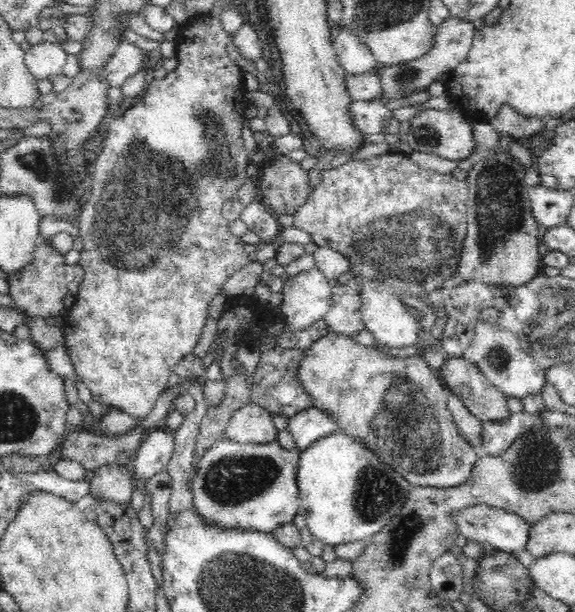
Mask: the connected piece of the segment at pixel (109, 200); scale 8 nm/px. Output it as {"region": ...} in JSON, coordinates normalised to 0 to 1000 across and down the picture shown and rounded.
{"region":[[[365,28],[337,36],[327,34],[301,62],[304,75],[310,75],[306,113],[296,116],[282,131],[268,129],[256,141],[256,149],[231,165],[230,173],[212,190],[195,194],[181,219],[181,242],[170,252],[165,271],[158,275],[160,309],[143,340],[137,363],[137,386],[146,397],[137,431],[148,441],[146,461],[139,464],[132,490],[123,500],[125,507],[110,520],[115,567],[132,605],[134,619],[160,639],[165,655],[228,678],[237,685],[237,694],[243,694],[257,683],[257,676],[271,663],[271,655],[292,634],[292,619],[303,609],[310,592],[337,572],[351,536],[358,529],[362,497],[384,477],[386,466],[397,453],[437,426],[437,417],[426,410],[421,389],[400,379],[398,359],[390,355],[388,345],[393,328],[412,320],[412,310],[435,268],[433,247],[424,239],[419,217],[426,157],[423,116],[393,85],[393,74],[402,62],[390,52],[383,34],[372,31],[365,34]]]}

